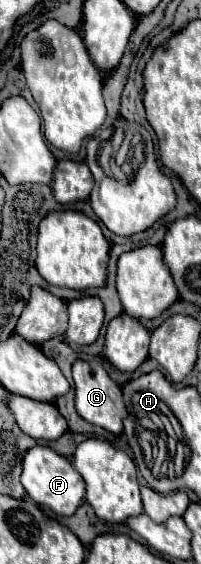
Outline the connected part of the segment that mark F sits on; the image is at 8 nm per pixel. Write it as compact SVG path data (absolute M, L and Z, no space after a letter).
M34 446L24 456L24 468L22 468L22 484L26 494L40 506L48 506L52 512L60 516L72 516L76 508L84 502L86 482L78 474L78 470L72 466L72 462L60 454L56 454L48 446Z

